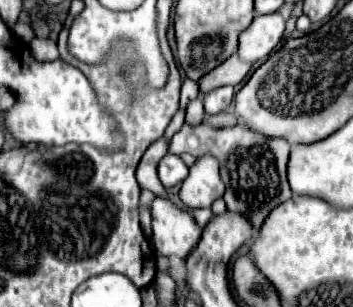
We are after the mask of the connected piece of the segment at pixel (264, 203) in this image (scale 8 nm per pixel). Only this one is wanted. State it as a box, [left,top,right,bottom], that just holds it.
[170,124,292,236]

